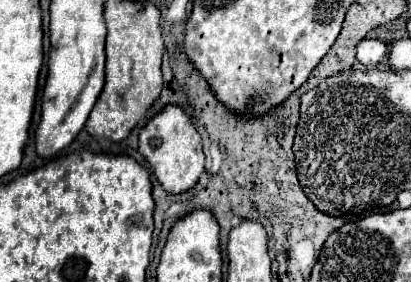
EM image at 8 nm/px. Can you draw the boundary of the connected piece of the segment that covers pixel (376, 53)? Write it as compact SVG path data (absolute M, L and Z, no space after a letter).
M362 39L356 45L356 61L362 65L376 65L386 57L386 43L378 39Z

